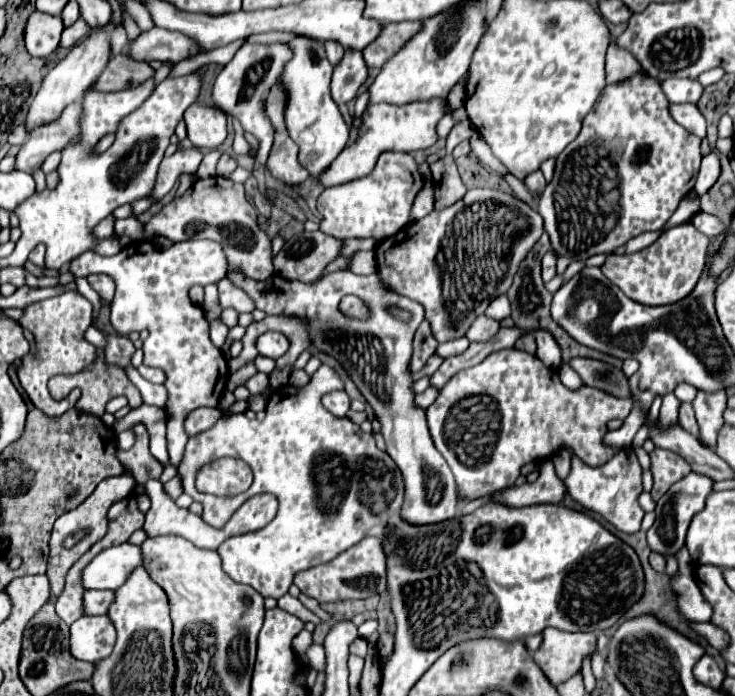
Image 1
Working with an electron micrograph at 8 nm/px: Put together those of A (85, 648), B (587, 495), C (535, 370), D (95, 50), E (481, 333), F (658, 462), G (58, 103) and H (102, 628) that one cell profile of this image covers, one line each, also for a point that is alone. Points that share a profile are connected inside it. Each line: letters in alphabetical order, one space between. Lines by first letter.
A H
B
C
D G
E
F

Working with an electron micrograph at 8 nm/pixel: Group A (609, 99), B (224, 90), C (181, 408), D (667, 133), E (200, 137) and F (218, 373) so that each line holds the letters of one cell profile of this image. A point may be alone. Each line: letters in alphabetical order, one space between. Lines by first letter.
A D
B
C F
E

